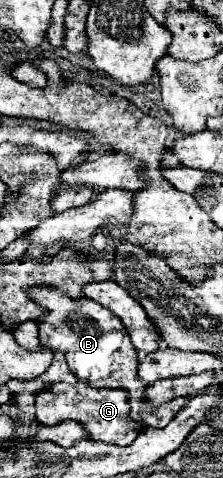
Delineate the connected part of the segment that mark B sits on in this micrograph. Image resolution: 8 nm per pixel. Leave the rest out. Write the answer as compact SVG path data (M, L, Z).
M33 285L27 291L27 295L33 303L45 309L45 315L35 319L39 325L41 345L63 351L69 369L77 375L79 381L85 381L91 387L129 391L131 419L137 421L141 427L165 427L177 415L177 411L181 411L187 405L185 397L177 397L175 401L163 403L159 407L149 407L147 403L143 403L145 383L137 379L137 351L133 349L131 339L125 333L125 327L121 327L121 321L101 303L87 297L73 299L51 285Z

